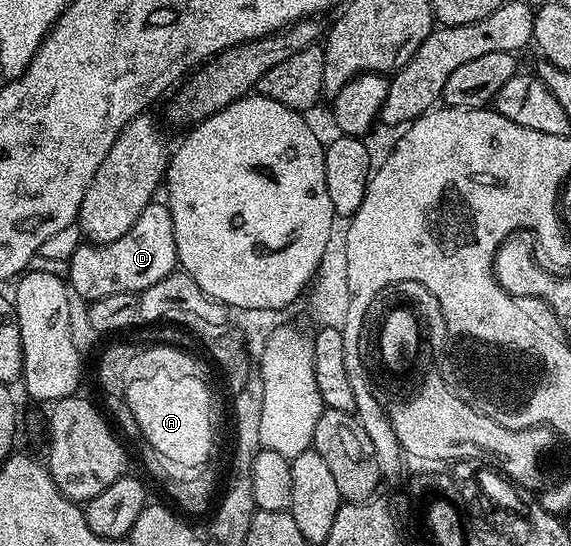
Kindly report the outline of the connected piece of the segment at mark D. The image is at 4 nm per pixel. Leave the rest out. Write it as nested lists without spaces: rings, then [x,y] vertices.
[[[155,200],[149,202],[140,212],[136,224],[120,236],[120,240],[112,240],[105,244],[79,244],[69,258],[70,272],[68,285],[75,295],[86,298],[87,303],[100,300],[104,296],[113,294],[138,294],[146,290],[156,280],[164,280],[164,276],[175,273],[179,265],[178,253],[176,252],[176,236],[172,228],[172,216],[170,207],[165,201]]]

